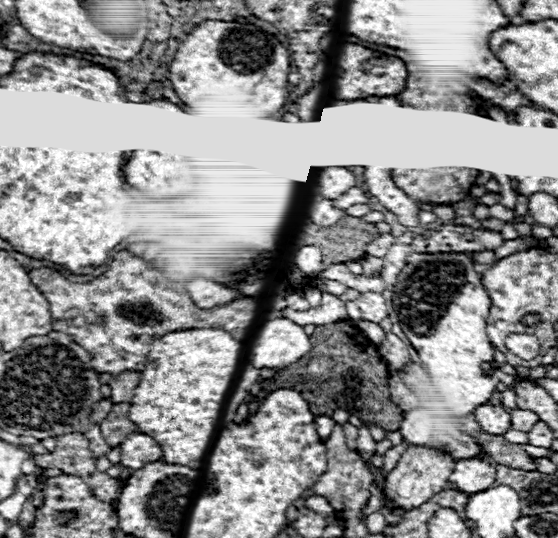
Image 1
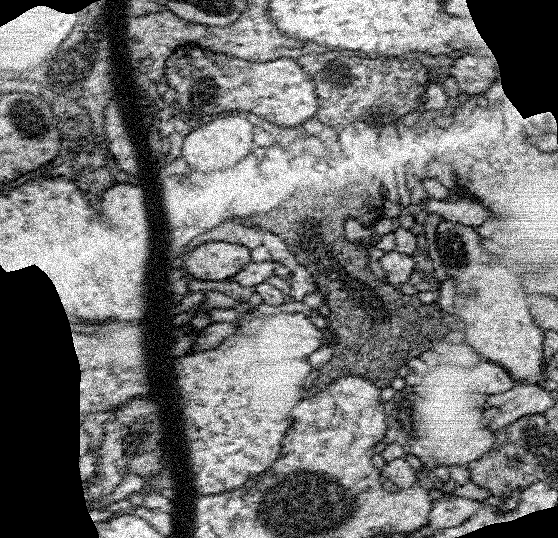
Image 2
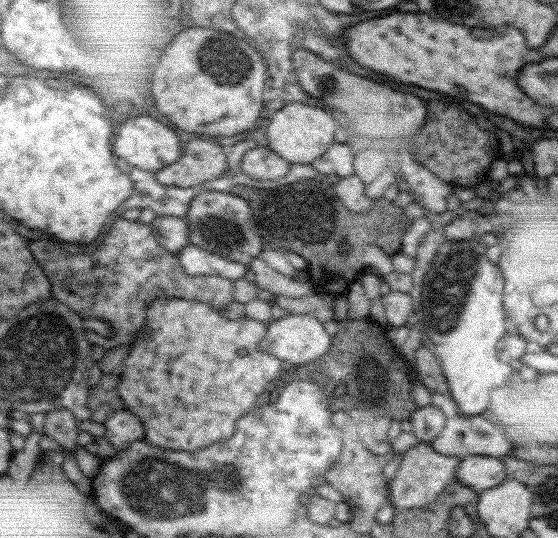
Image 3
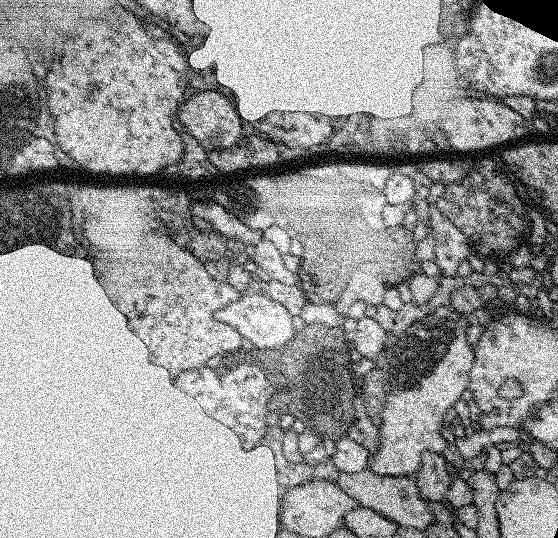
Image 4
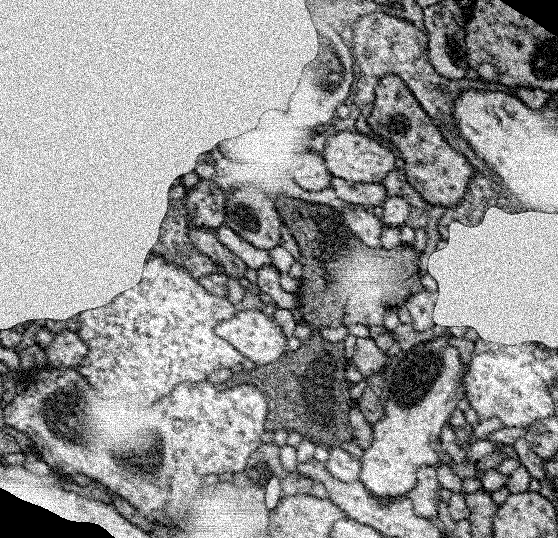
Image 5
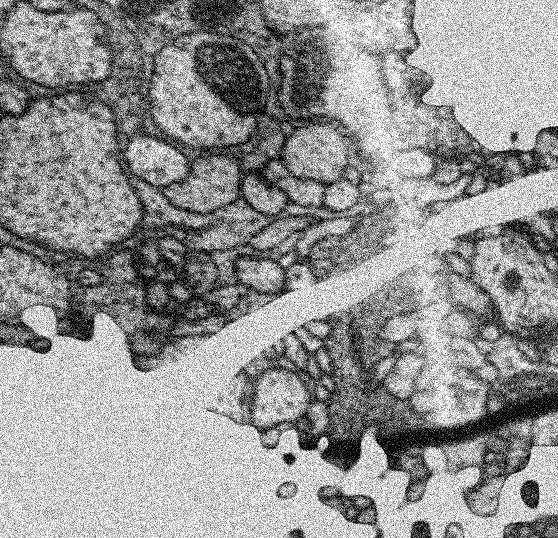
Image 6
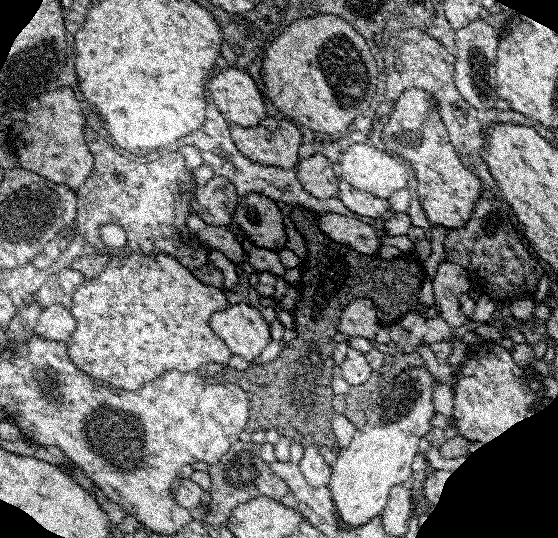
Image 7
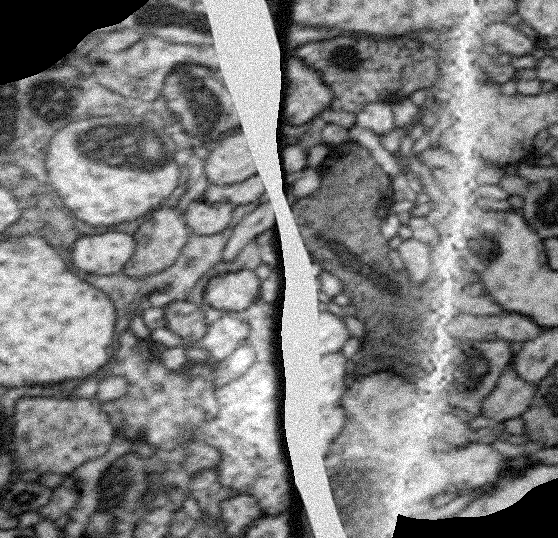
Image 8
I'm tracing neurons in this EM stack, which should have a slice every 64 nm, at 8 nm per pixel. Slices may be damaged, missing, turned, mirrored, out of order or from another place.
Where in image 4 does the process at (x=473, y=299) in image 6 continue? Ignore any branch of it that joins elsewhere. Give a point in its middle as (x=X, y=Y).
(x=467, y=299)

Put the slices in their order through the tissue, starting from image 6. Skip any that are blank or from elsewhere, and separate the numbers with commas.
6, 8, 2, 7, 5, 4, 3, 1

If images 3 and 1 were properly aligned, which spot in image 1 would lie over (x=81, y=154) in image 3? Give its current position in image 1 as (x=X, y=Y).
(x=91, y=184)

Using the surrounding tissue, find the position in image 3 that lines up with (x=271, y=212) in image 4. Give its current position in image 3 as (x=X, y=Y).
(x=257, y=238)

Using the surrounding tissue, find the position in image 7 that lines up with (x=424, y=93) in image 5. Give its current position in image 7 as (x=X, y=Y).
(x=445, y=112)

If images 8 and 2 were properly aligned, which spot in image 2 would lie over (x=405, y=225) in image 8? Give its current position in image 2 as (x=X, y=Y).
(x=393, y=238)

